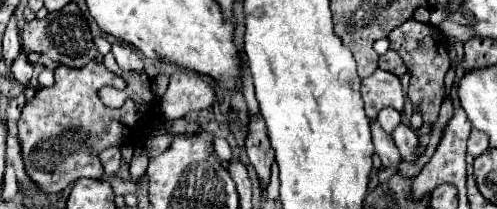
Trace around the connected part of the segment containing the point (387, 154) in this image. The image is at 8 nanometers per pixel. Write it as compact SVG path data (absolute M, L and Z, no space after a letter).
M370 119L370 127L372 127L372 141L374 141L374 149L376 155L380 155L382 165L390 167L390 165L398 165L400 163L400 153L392 141L392 137L380 127L378 119Z

